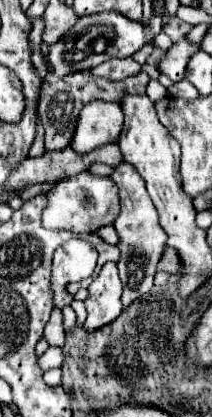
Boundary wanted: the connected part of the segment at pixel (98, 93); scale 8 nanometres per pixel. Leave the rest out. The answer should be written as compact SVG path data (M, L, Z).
M45 55L47 63L47 77L41 85L41 97L39 97L39 119L41 125L45 127L45 149L55 151L55 149L65 149L73 137L75 131L75 121L79 117L79 111L85 103L103 99L103 101L121 101L121 97L127 91L127 85L119 85L113 81L105 81L103 77L93 77L91 69L85 69L81 73L69 73L65 77L57 77L53 69L49 69L49 59Z

